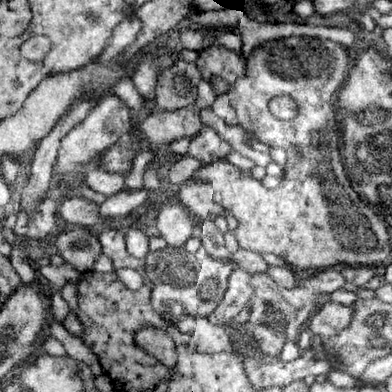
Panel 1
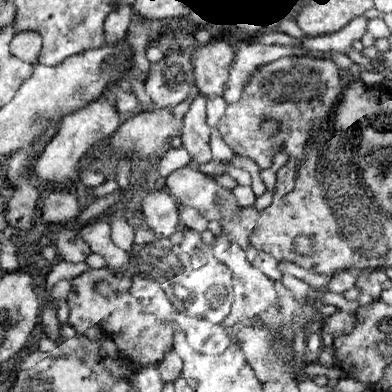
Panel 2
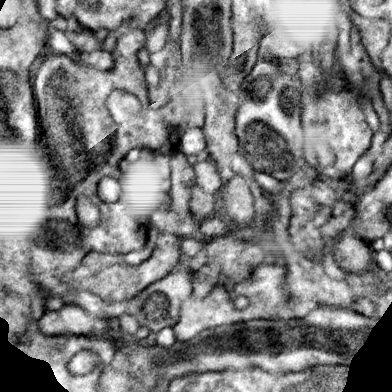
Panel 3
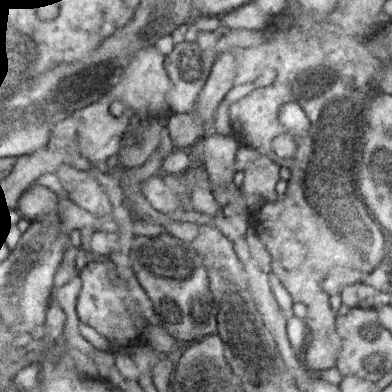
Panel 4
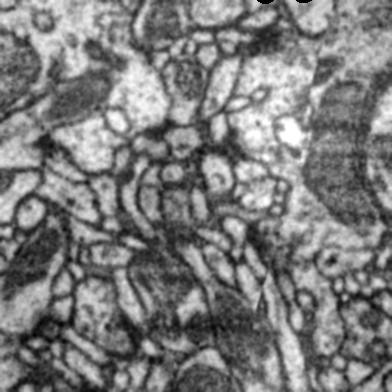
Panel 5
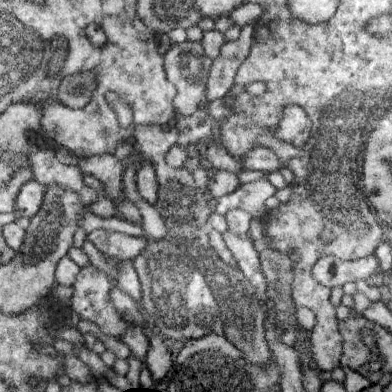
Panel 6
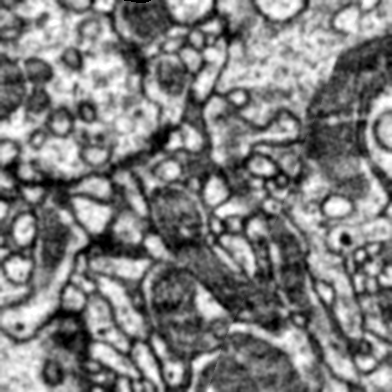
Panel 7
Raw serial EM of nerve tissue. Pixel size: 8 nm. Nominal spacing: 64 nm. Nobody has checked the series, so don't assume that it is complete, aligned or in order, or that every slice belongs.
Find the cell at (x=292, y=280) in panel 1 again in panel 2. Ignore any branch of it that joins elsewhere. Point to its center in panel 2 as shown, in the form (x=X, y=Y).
(x=301, y=290)

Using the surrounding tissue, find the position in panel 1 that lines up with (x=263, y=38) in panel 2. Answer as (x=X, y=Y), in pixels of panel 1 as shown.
(x=274, y=19)

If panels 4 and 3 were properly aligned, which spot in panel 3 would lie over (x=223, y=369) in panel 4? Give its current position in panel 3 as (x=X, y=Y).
(x=239, y=39)

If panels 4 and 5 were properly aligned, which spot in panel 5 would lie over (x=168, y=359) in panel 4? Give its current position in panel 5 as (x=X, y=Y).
(x=165, y=372)

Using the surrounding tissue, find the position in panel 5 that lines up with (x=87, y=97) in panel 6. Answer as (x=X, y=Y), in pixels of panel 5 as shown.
(x=84, y=110)

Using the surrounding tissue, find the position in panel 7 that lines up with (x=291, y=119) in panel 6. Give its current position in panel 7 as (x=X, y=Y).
(x=277, y=120)

